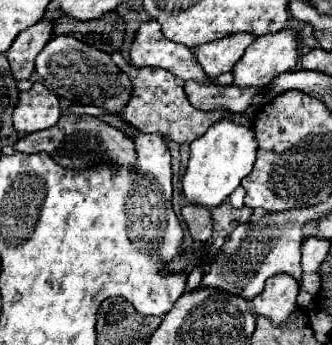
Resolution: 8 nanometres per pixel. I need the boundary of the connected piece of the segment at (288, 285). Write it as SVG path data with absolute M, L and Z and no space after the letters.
M285 272L271 276L261 296L253 300L253 314L271 318L273 324L283 324L297 308L297 302L295 302L297 292L299 292L299 282L293 276Z

